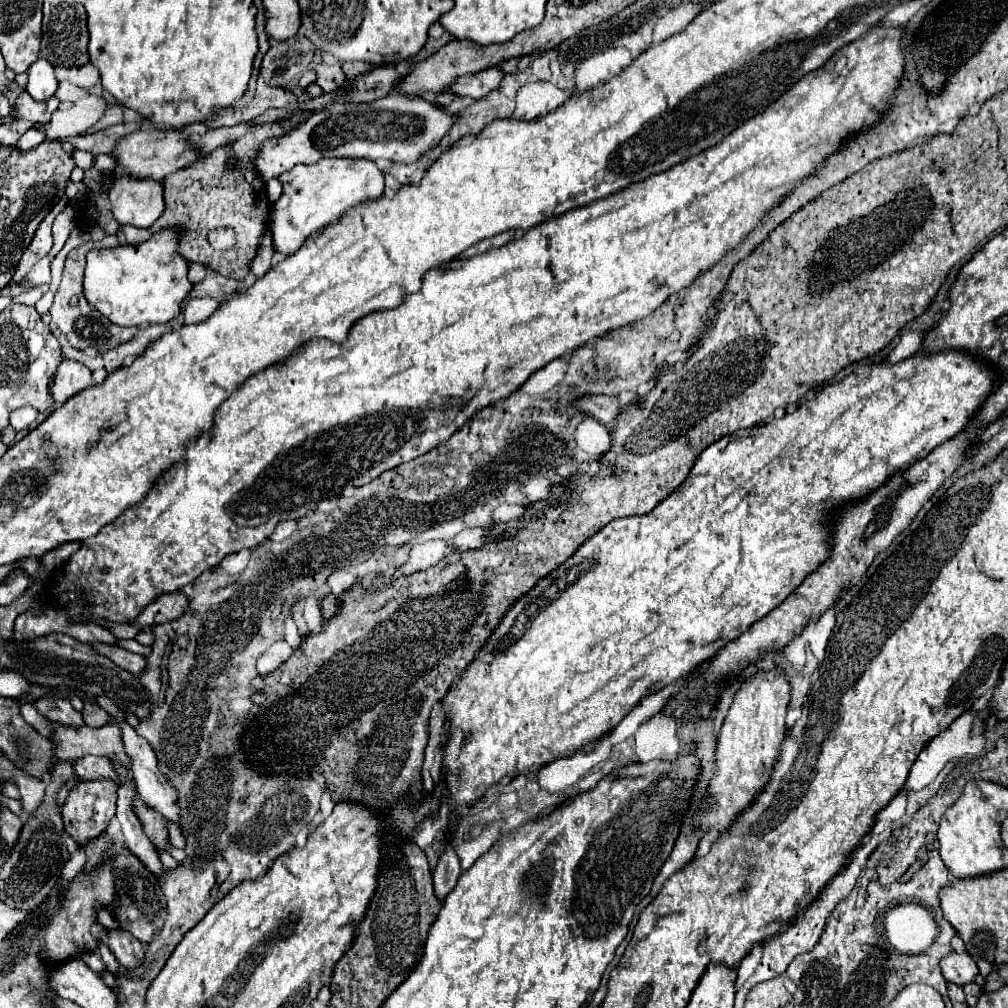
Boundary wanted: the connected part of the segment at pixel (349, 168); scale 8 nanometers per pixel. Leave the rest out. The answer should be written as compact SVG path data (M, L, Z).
M321 159L315 165L299 165L293 167L293 171L287 171L279 177L283 181L283 195L275 203L273 217L271 217L271 233L273 233L273 245L275 251L281 253L295 253L313 233L323 231L337 219L341 219L351 207L357 207L361 203L377 201L383 195L385 189L385 175L377 167L375 161L369 159Z

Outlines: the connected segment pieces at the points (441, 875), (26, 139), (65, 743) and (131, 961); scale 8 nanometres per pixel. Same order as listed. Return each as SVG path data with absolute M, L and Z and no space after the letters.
M447 843L447 847L445 847L445 851L443 851L432 873L435 893L441 901L447 897L447 893L457 884L459 873L461 873L459 857L453 851L453 847Z
M29 129L29 131L17 141L17 147L21 147L23 151L29 151L29 149L37 147L37 145L43 143L43 141L45 141L45 135L43 135L41 131L37 131L37 129Z
M51 723L53 735L49 741L53 743L55 759L73 761L83 755L101 755L115 757L123 765L129 767L129 759L123 751L123 743L119 739L121 731L115 725L103 725L99 729L83 725L83 727L67 727L59 723Z
M105 929L105 933L107 933L109 949L113 951L113 955L123 967L131 969L141 963L143 943L139 939L135 939L133 935L129 935L129 931L123 931L123 929L113 929L113 931Z

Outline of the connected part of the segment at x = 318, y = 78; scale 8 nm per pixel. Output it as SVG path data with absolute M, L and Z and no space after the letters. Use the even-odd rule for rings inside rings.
M317 63L313 67L315 71L315 83L325 91L325 93L331 93L331 91L337 91L343 81L345 81L345 73L341 71L341 65L335 63L335 65L325 65L325 63Z

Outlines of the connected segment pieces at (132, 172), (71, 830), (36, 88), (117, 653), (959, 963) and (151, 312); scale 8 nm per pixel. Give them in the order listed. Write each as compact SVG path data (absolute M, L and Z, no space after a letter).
M153 127L139 129L135 133L121 137L111 155L115 157L119 171L123 171L125 175L133 179L155 179L155 181L161 181L165 175L175 173L187 163L193 163L195 159L199 159L197 151L189 149L187 141L181 137L179 131L159 131Z
M93 779L93 781L79 781L67 795L67 801L63 805L63 823L65 831L75 839L77 845L83 845L85 841L101 835L111 817L115 815L115 801L117 801L117 783L115 779Z
M39 59L29 67L29 85L27 91L31 97L35 97L37 101L49 99L55 95L57 91L57 77L55 77L55 67L51 63L47 63L47 59Z
M93 641L91 647L93 647L99 655L111 659L115 665L119 665L121 669L125 669L125 671L129 671L129 673L133 673L133 675L139 675L139 673L143 671L143 667L145 667L145 657L143 657L143 655L129 653L129 651L121 649L121 647L117 647L117 645L107 645L107 643Z
M951 953L951 955L943 957L941 969L943 969L943 977L955 985L973 983L975 977L979 975L977 963L969 953Z
M161 231L139 247L125 245L89 251L83 285L87 301L119 327L173 321L193 289L193 283L187 279L187 261L175 251L175 235L171 231Z

